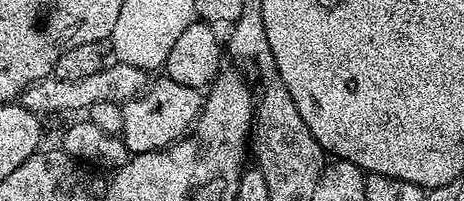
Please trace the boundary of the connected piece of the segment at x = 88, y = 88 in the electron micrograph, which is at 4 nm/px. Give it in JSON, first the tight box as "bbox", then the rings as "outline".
{"bbox":[18,61,150,117],"outline":[[[119,61],[109,62],[101,71],[86,77],[83,81],[62,81],[50,74],[42,81],[34,81],[20,94],[18,100],[21,107],[32,111],[35,115],[47,117],[47,115],[60,114],[62,111],[87,112],[89,107],[96,103],[119,103],[121,105],[133,99],[135,95],[145,91],[150,86],[149,72],[138,69],[134,65],[126,65]]]}

